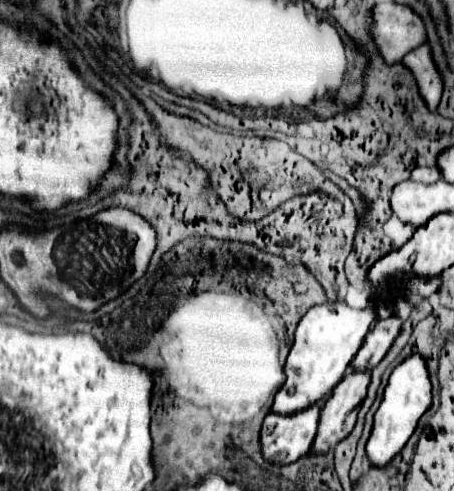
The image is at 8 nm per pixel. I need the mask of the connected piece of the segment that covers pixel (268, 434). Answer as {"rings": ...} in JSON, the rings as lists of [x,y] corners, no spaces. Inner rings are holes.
{"rings":[[[319,401],[293,415],[269,413],[261,429],[263,457],[277,463],[291,463],[303,457],[315,441],[323,405],[325,401]]]}

